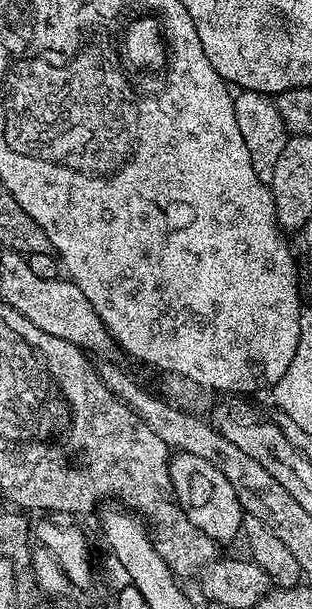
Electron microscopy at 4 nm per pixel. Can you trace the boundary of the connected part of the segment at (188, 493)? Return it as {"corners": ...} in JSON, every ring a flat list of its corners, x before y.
{"corners":[[178,452,169,462,169,474,177,502,195,527,221,545,236,535,238,538,245,514,233,485,217,467,195,455]]}

